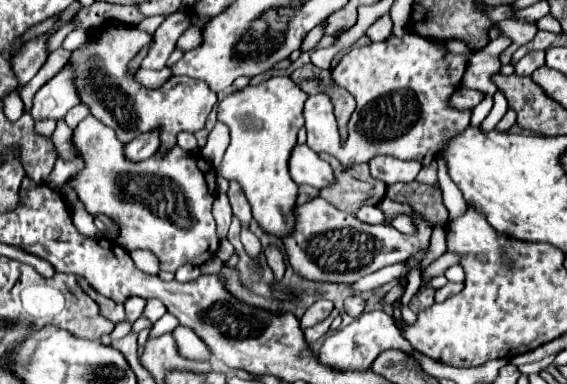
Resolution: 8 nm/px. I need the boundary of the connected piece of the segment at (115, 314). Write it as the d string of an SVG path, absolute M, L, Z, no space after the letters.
M80 280L80 286L88 292L88 296L100 306L100 316L104 316L106 320L118 324L122 320L126 320L126 314L124 314L124 306L122 304L116 304L114 300L108 300L104 296L100 296L98 292L92 292L92 288L88 288L88 284L84 284L84 280Z

